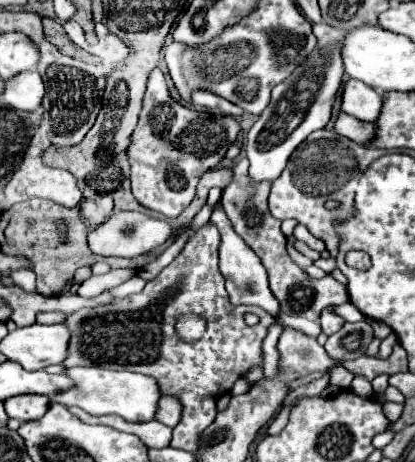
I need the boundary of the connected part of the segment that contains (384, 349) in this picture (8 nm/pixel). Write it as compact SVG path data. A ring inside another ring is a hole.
M391 333L391 335L381 341L381 347L379 347L379 353L377 353L377 357L379 357L379 359L387 359L387 357L393 353L393 347L395 347L397 343L397 335L395 333Z

